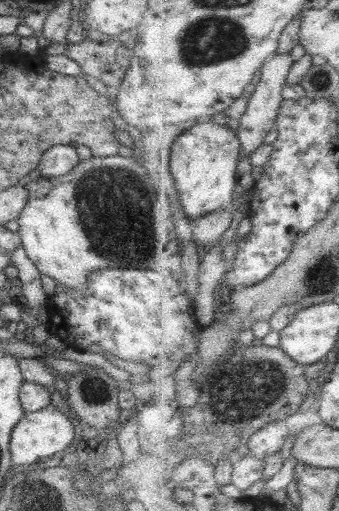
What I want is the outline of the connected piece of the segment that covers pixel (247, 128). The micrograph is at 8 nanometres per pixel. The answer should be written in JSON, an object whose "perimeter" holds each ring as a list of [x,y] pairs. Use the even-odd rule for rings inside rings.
{"perimeter":[[[290,53],[274,55],[261,69],[260,81],[256,84],[248,102],[247,111],[239,119],[239,136],[241,142],[241,154],[256,152],[262,143],[266,142],[269,132],[272,132],[276,119],[284,102],[284,85],[287,83],[289,72],[295,64]]]}

